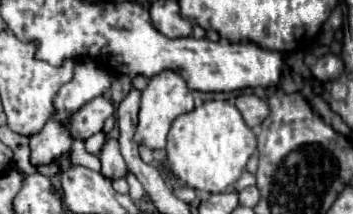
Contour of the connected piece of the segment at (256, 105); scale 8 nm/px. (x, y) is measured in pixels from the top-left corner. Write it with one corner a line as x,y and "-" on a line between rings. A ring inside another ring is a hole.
239,95
237,109
241,111
241,115
249,127
261,125
263,119
269,115
269,105
263,99
259,99
257,95

